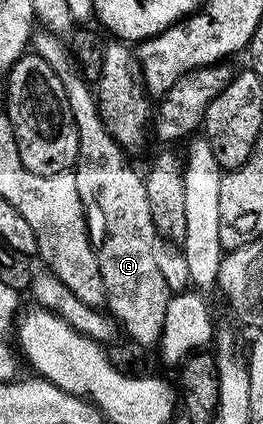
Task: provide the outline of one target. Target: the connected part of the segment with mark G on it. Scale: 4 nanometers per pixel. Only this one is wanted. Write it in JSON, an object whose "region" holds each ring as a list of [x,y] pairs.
{"region":[[[34,31],[32,51],[59,74],[71,114],[77,123],[79,150],[72,169],[75,186],[79,186],[79,200],[83,202],[89,241],[95,250],[99,274],[105,287],[105,304],[108,311],[141,348],[158,343],[167,318],[170,291],[159,270],[159,237],[155,218],[151,218],[151,202],[147,202],[147,186],[142,173],[129,165],[130,157],[119,147],[115,138],[103,126],[97,109],[97,98],[91,84],[75,67],[66,45],[60,44],[58,33]]]}

